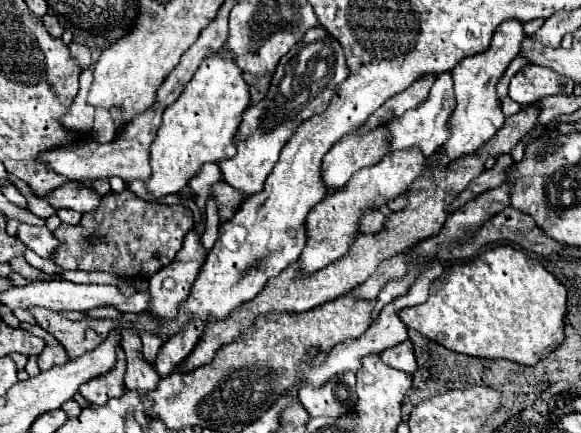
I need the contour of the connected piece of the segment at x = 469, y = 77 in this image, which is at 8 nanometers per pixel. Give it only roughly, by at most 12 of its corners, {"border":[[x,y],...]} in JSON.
{"border":[[501,23],[485,53],[453,67],[457,107],[443,165],[503,127],[497,87],[523,23]]}

